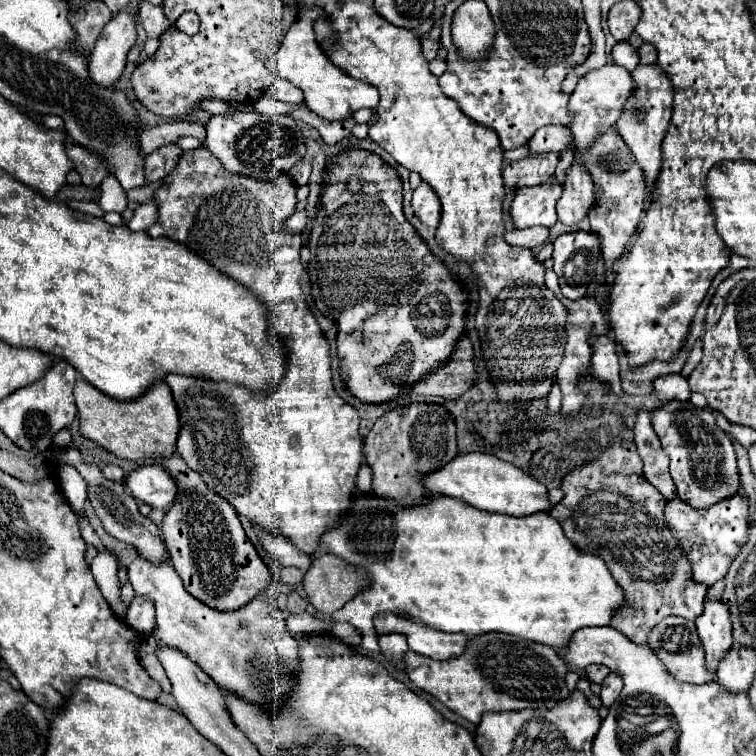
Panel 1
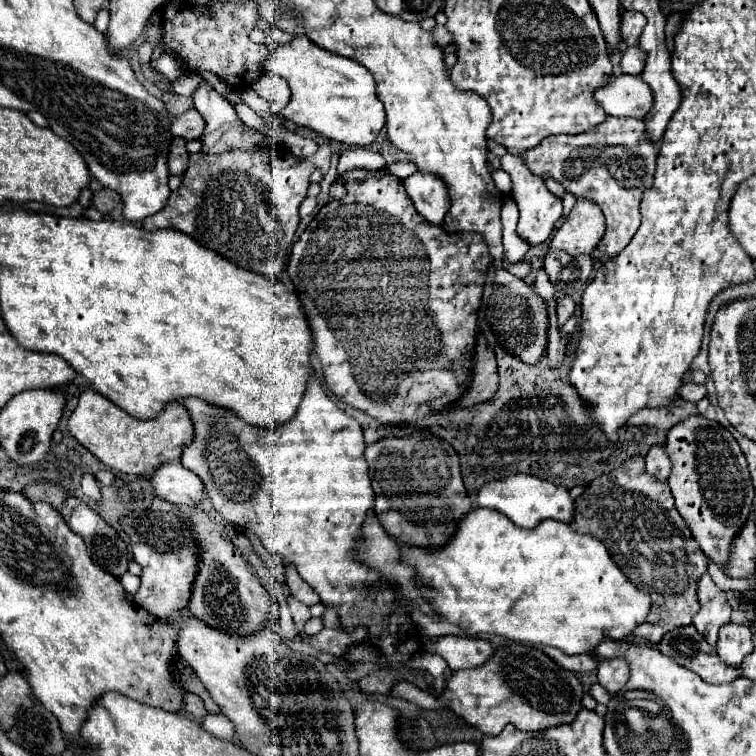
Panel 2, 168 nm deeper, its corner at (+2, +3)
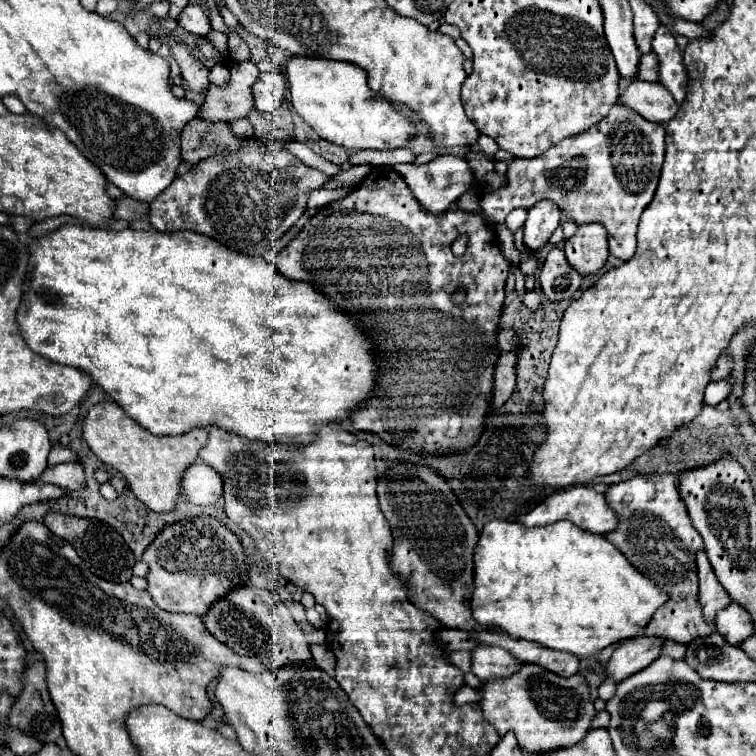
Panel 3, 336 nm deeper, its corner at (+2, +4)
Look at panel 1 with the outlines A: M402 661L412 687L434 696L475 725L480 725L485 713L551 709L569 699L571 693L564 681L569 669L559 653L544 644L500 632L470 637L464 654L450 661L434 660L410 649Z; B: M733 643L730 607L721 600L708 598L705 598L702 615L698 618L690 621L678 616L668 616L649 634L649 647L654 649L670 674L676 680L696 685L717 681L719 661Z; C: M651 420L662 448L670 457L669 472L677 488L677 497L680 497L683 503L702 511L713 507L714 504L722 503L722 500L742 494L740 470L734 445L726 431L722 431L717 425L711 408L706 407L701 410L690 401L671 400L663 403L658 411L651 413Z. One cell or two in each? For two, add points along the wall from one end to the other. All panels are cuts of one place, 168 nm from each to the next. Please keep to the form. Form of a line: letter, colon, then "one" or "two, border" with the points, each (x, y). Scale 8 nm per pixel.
A: one
B: two, border (693, 620), (695, 630), (704, 650), (705, 665), (711, 670), (716, 671)
C: one

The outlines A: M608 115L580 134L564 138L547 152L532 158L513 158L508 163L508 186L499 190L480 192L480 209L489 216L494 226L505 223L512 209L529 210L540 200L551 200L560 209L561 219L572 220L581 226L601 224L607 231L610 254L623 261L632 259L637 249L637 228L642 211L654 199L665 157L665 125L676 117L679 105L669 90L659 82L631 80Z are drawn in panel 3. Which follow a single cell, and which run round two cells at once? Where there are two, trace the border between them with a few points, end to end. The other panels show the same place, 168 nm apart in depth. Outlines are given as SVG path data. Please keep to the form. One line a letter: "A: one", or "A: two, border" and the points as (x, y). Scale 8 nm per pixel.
A: two, border (618, 103), (630, 107), (650, 121), (656, 121), (664, 125)

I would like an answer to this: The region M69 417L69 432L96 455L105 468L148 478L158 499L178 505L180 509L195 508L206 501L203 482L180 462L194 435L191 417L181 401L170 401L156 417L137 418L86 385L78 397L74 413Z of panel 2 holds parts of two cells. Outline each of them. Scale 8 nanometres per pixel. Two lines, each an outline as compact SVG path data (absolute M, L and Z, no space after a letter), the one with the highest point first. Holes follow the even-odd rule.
M89 385L80 393L76 409L69 417L69 432L96 455L105 468L144 478L151 477L163 463L180 461L194 435L191 417L181 401L170 401L156 417L137 418Z
M179 460L159 465L148 478L158 499L183 507L193 507L206 501L203 482Z

